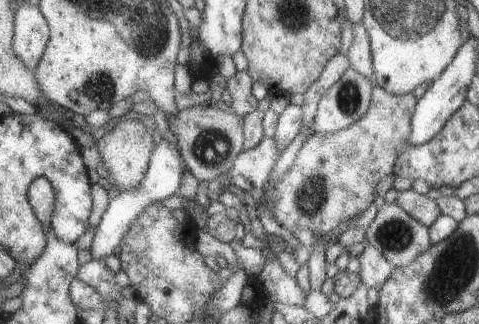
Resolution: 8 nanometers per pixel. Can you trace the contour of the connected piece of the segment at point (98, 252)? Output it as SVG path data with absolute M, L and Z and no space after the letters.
M161 141L155 150L155 155L151 158L146 178L139 184L139 187L131 191L123 191L115 199L110 200L95 230L94 242L89 248L94 255L93 259L101 260L117 253L125 236L131 231L139 216L142 216L147 211L147 208L171 195L177 194L179 186L181 186L183 170L190 171L186 166L179 144L175 146L175 144Z

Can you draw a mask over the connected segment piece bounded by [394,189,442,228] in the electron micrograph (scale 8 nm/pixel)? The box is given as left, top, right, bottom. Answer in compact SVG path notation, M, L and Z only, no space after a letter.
M409 189L398 193L394 202L429 228L442 216L441 208L435 199L431 196L417 194L415 190Z

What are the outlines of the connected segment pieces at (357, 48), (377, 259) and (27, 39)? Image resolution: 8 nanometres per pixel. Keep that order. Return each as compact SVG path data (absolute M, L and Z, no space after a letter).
M363 24L353 26L353 34L353 42L348 51L351 67L365 76L371 83L376 84L370 35Z
M372 245L360 254L359 260L361 263L359 275L369 289L375 287L381 289L397 268L389 262L379 248Z
M39 5L16 6L14 48L17 55L35 72L50 44L52 31Z

